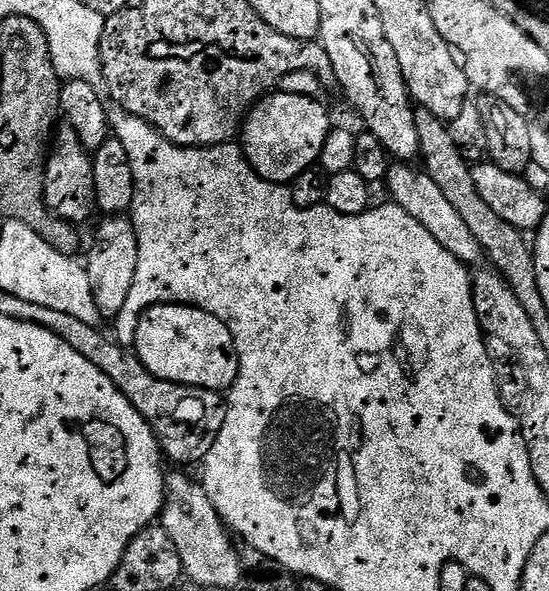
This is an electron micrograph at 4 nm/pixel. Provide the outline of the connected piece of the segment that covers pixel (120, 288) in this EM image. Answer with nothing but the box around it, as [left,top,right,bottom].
[86,216,138,320]

